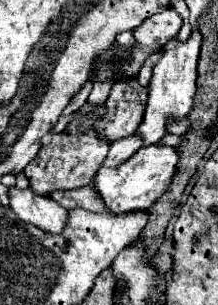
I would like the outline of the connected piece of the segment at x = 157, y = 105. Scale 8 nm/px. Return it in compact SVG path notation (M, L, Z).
M197 29L191 31L191 37L187 41L179 41L177 37L173 37L171 41L167 41L167 45L163 45L161 59L153 65L153 71L151 71L153 75L151 75L151 83L149 83L147 111L145 111L143 123L137 129L137 133L141 135L145 145L155 145L163 135L167 135L165 123L169 119L185 117L191 111L193 97L197 91L195 81L197 81L199 49L201 49L201 33Z

